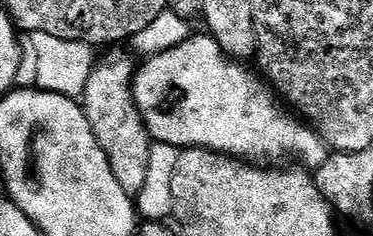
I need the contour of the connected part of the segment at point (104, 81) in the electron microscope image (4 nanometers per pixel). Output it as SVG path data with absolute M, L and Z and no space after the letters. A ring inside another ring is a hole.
M115 56L105 63L96 65L90 74L86 88L81 95L81 103L89 118L94 137L105 150L113 174L121 188L131 197L136 197L145 186L145 170L149 164L149 150L153 143L135 104L134 77L137 71L135 62L127 56Z

